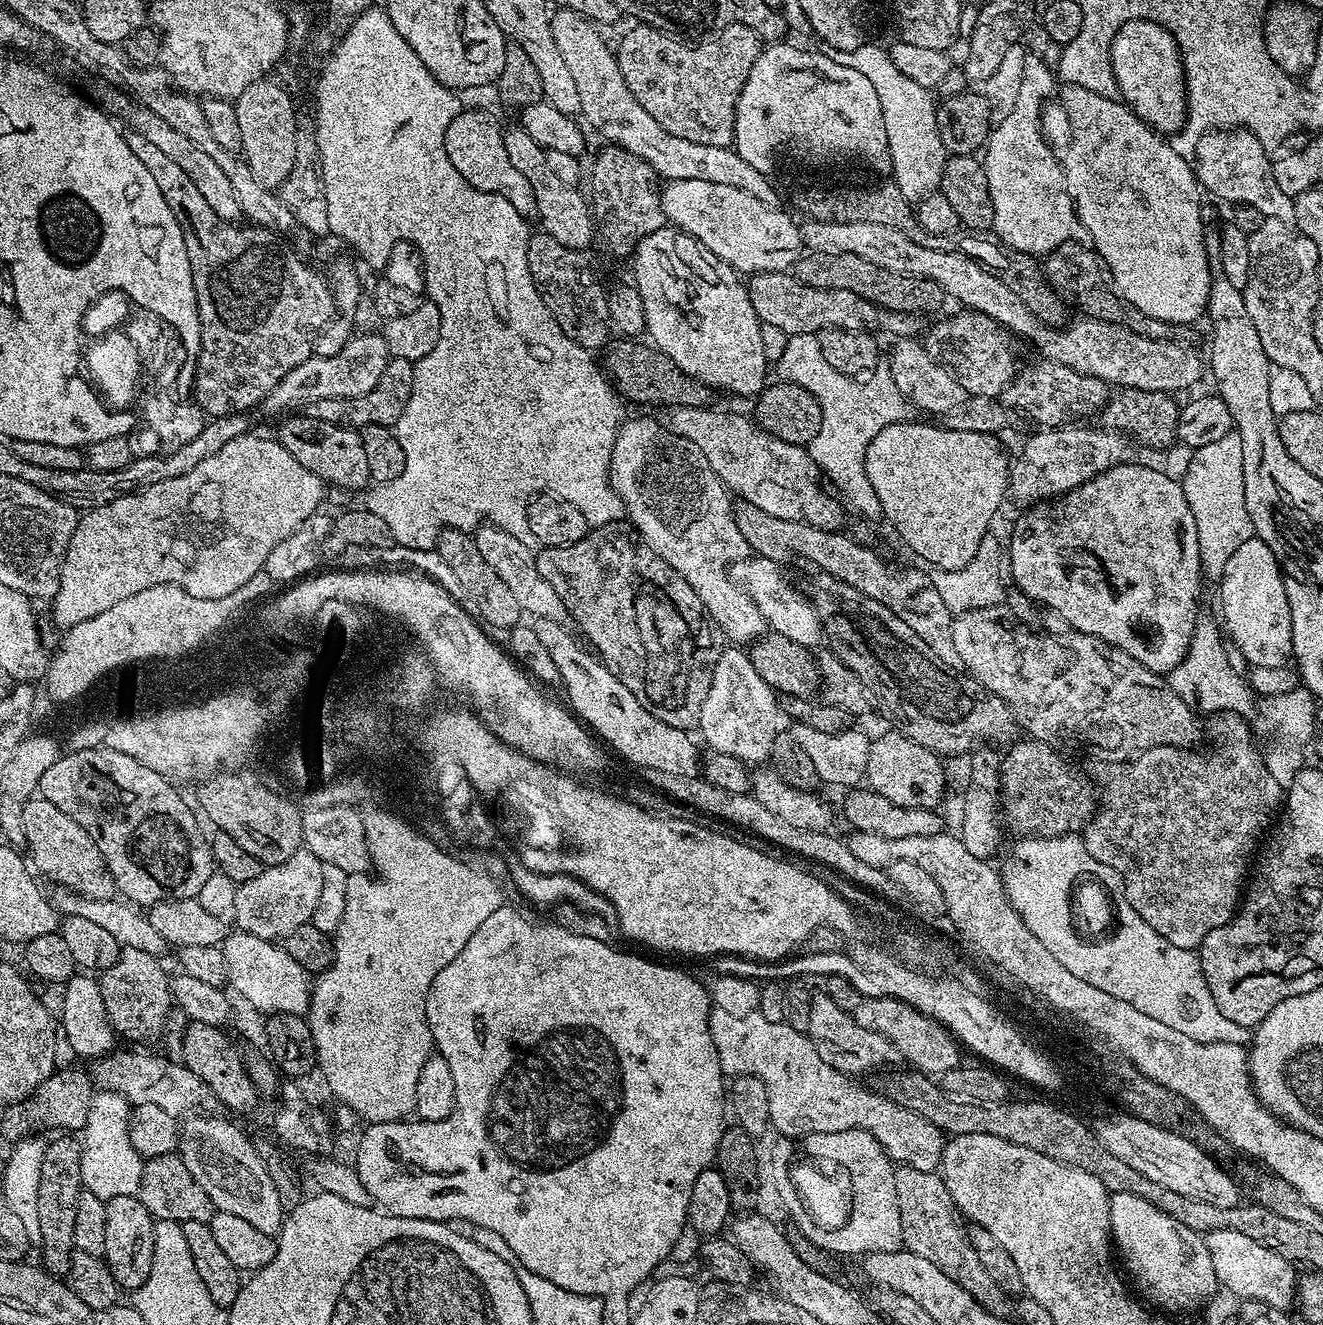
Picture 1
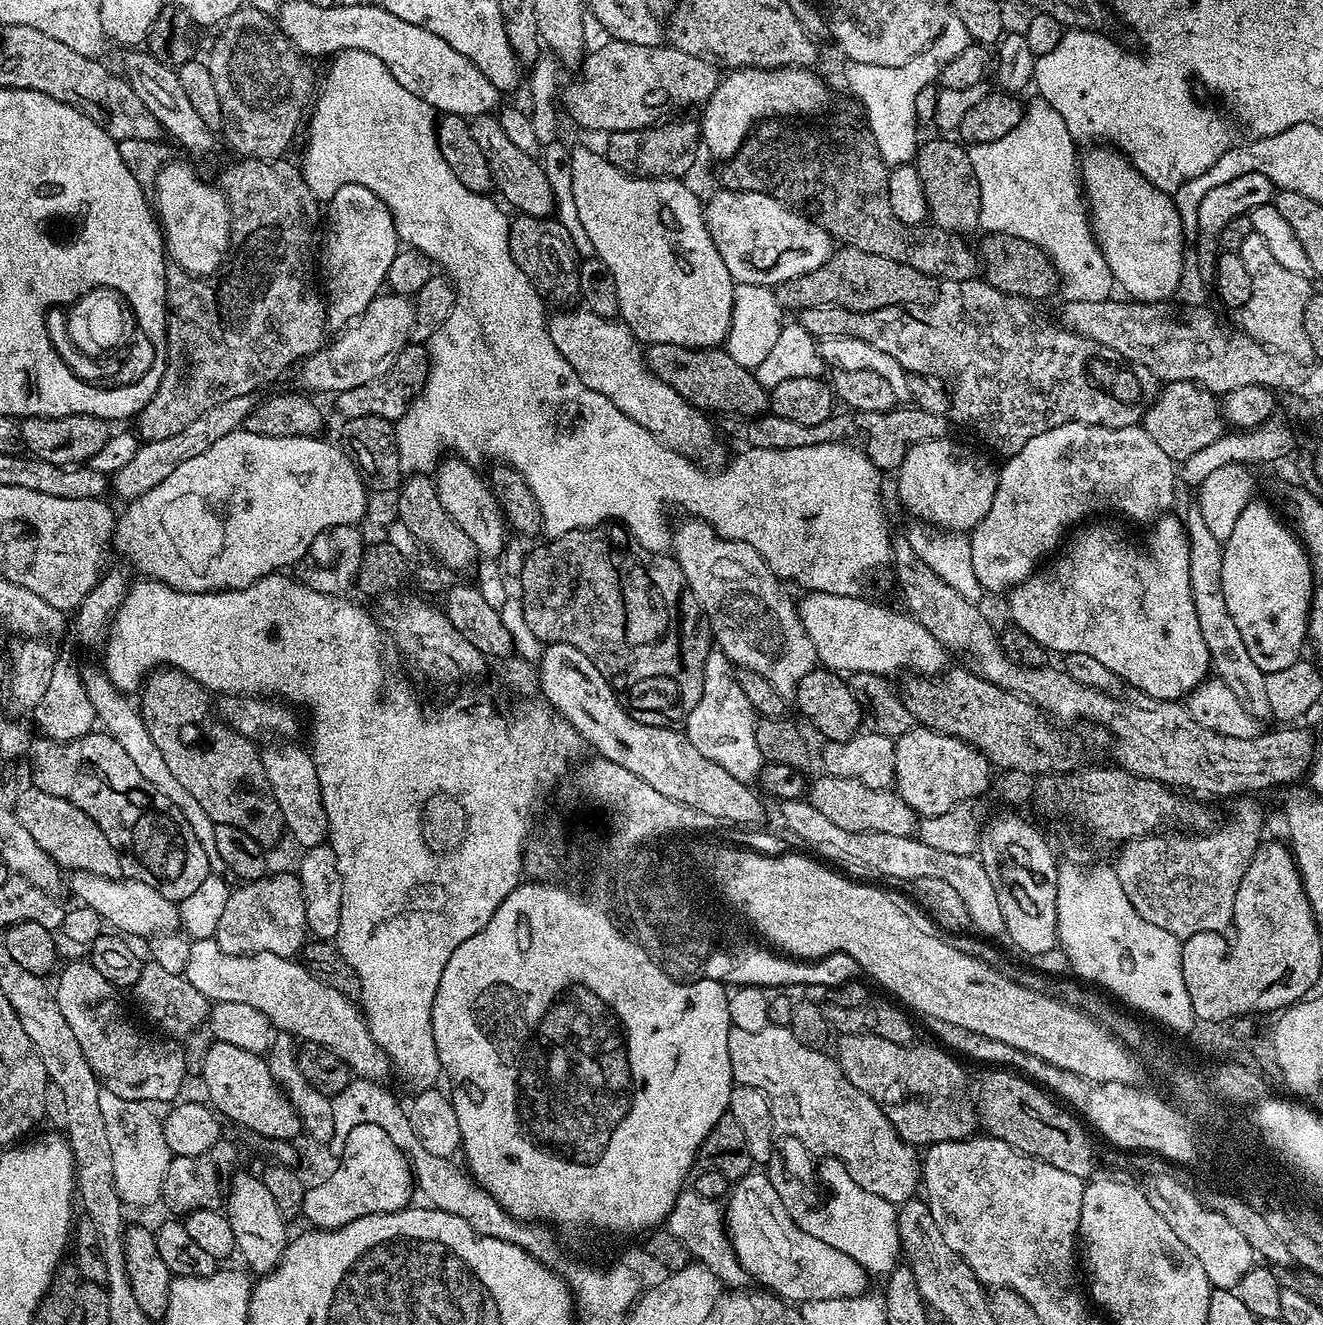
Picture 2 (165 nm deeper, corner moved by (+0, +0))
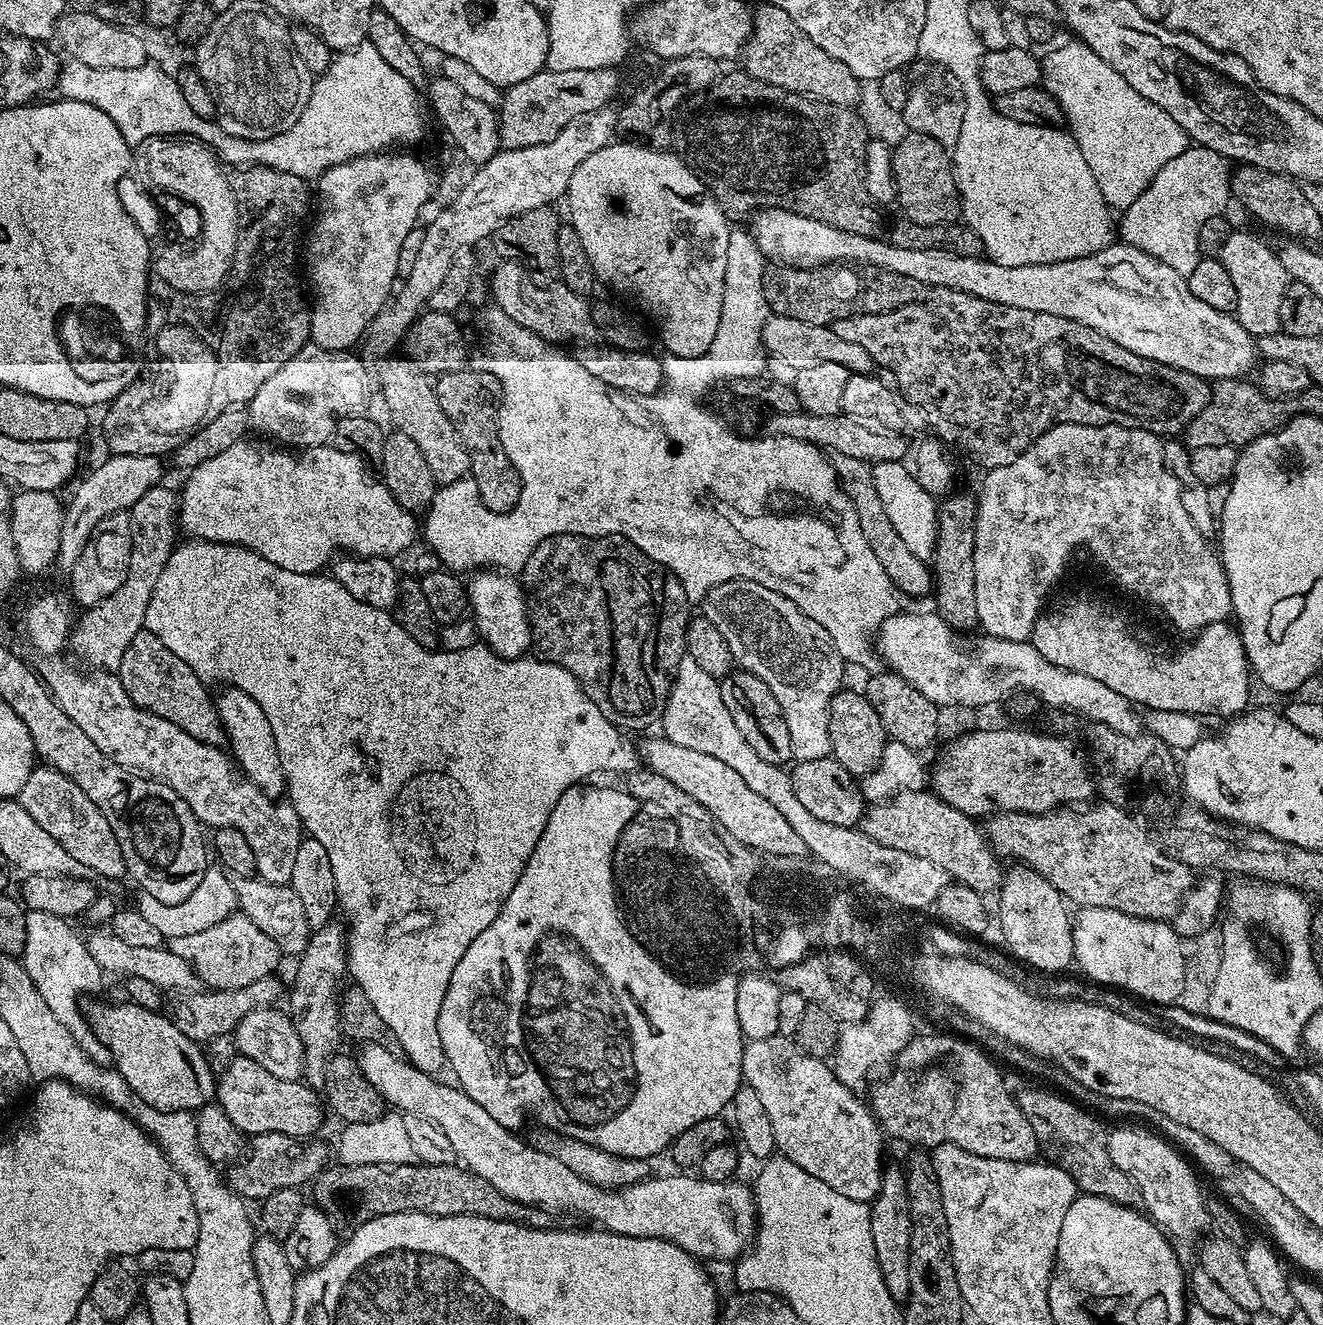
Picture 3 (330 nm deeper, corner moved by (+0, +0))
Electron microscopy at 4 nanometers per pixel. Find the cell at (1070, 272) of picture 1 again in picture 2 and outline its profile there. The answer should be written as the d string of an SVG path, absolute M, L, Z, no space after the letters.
M1001 232L984 234L981 237L980 244L978 243L978 255L982 261L983 279L987 280L990 286L994 286L1011 296L1021 296L1033 302L1041 302L1040 300L1046 299L1055 288L1057 291L1058 268L1057 265L1056 268L1052 265L1054 263L1053 257L1044 249L1039 248L1036 244L1026 242L1022 238L1014 238Z

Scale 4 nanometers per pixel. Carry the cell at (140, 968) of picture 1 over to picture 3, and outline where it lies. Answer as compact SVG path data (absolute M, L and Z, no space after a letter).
M270 975L252 982L250 986L239 987L238 990L218 991L216 989L205 992L181 993L173 1000L174 1023L192 1041L206 1044L215 1037L231 1035L237 1028L238 1022L250 1014L254 1009L266 1008L275 1005L282 994L282 984L277 975Z

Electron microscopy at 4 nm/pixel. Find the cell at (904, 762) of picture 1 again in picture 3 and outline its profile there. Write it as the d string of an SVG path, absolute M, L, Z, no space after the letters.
M1024 726L1008 727L1012 728L980 728L946 745L936 765L930 768L931 791L942 798L942 802L954 806L954 810L962 810L962 814L973 818L987 818L997 812L1055 812L1065 806L1080 806L1093 799L1094 777L1083 747L1076 748L1075 742L1064 736L1027 732Z

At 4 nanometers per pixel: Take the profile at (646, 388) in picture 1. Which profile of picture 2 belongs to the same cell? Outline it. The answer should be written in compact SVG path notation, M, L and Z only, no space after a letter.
M650 344L643 353L645 364L650 371L666 386L670 386L682 399L694 405L705 414L712 412L737 412L740 418L755 418L763 416L770 408L770 392L765 389L753 369L742 366L742 362L734 362L730 354L723 347L715 348L687 348L686 346L674 346L673 344Z

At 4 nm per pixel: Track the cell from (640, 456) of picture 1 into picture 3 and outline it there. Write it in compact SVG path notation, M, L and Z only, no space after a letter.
M731 580L722 582L714 590L710 590L702 601L702 615L722 633L726 646L732 652L733 661L743 671L752 672L766 686L770 686L770 694L778 698L778 706L782 706L782 718L786 718L786 730L790 730L790 750L792 760L809 760L810 758L826 758L832 755L830 746L830 702L837 692L841 691L844 680L846 661L840 657L830 634L814 622L790 598L778 594L774 590L766 590L766 586L758 586L753 580Z

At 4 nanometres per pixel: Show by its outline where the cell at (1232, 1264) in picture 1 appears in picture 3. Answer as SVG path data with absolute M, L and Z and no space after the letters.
M1140 1126L1132 1127L1136 1128L1113 1127L1109 1131L1108 1149L1110 1158L1114 1158L1114 1166L1134 1178L1144 1199L1143 1211L1169 1237L1198 1235L1210 1223L1206 1196L1200 1193L1200 1184L1192 1173L1193 1165L1165 1137Z

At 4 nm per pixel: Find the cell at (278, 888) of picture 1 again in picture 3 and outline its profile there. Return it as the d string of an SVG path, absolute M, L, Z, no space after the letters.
M239 910L207 930L198 930L198 934L171 937L166 947L192 967L201 985L218 991L238 990L273 975L282 960L279 946Z

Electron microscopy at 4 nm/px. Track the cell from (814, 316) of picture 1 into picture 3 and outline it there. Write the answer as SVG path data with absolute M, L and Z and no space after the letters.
M949 288L935 289L928 299L921 300L919 304L902 306L898 310L890 310L882 314L862 314L842 318L831 325L834 334L845 342L855 342L857 346L863 346L866 354L870 354L873 365L885 368L893 372L898 378L898 389L904 392L903 399L917 404L928 415L930 423L936 427L934 436L947 445L949 449L957 448L964 456L969 456L976 464L981 464L984 470L997 468L998 466L1010 466L1014 458L1018 458L1026 449L1042 434L1046 434L1056 424L1117 424L1123 428L1141 428L1161 438L1176 438L1183 433L1184 428L1202 410L1208 401L1210 391L1209 381L1201 376L1190 374L1186 370L1178 370L1174 366L1166 366L1162 362L1154 362L1150 358L1142 358L1126 346L1118 346L1118 342L1110 342L1098 330L1090 330L1090 326L1082 326L1078 322L1070 322L1070 318L1058 318L1058 314L1038 314L1034 310L1018 310L1014 306L1002 306L998 302L986 302L982 298L974 298L965 292L950 290Z

